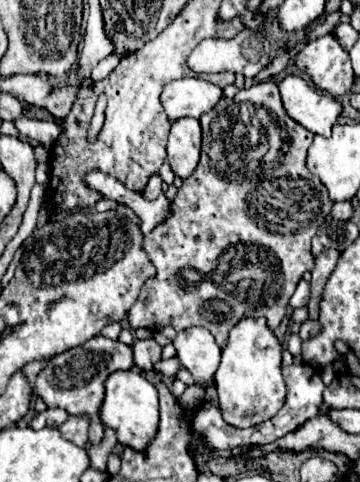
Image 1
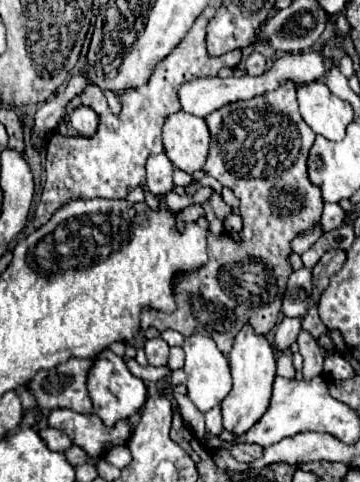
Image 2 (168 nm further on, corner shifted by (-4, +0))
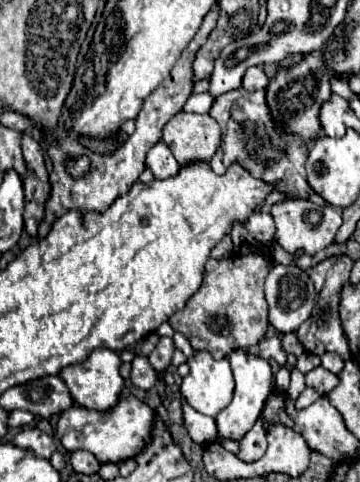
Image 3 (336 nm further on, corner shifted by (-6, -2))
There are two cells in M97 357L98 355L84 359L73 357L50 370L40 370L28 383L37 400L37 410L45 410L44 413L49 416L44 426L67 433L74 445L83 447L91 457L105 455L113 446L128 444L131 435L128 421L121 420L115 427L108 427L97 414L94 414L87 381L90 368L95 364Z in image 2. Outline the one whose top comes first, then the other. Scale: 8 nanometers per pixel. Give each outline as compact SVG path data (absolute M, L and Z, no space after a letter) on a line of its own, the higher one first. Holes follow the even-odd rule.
M98 355L84 359L73 357L66 362L58 364L55 368L37 372L28 383L37 400L37 410L39 410L39 412L41 412L40 410L45 410L44 413L47 413L57 408L70 408L81 414L93 414L93 402L89 397L87 381L89 379L90 368L95 364L97 357Z
M70 408L47 412L44 426L67 433L74 445L83 447L91 457L102 456L113 446L126 445L131 435L130 424L121 420L115 427L105 426L97 414L81 414Z

